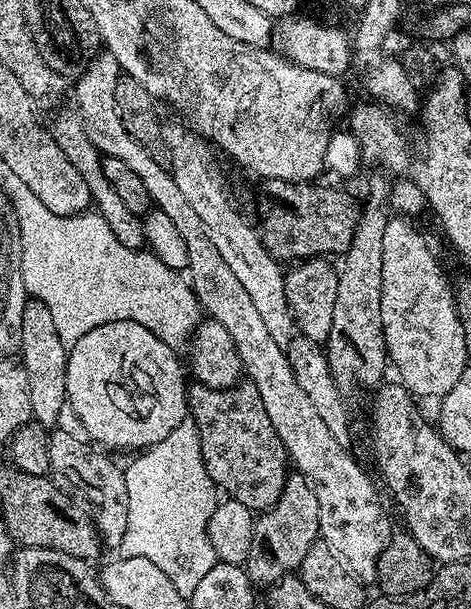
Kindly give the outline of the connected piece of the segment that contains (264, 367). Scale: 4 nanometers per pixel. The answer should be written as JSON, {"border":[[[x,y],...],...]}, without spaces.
{"border":[[[100,53],[79,79],[75,80],[78,109],[84,118],[90,141],[100,150],[101,156],[118,157],[118,161],[124,162],[130,168],[130,173],[136,174],[142,185],[146,185],[152,207],[170,217],[171,223],[178,228],[182,241],[186,241],[186,278],[192,285],[192,292],[200,302],[203,314],[218,321],[218,325],[224,326],[226,333],[230,333],[244,366],[243,374],[247,382],[258,389],[258,397],[262,397],[262,405],[266,405],[266,417],[270,417],[270,425],[274,425],[295,470],[312,486],[314,497],[318,497],[320,539],[361,583],[375,584],[376,562],[378,557],[382,557],[382,549],[386,549],[392,540],[394,528],[384,512],[384,503],[371,477],[356,464],[355,457],[348,452],[349,448],[345,444],[334,441],[330,429],[326,429],[326,421],[318,417],[310,397],[306,397],[306,389],[298,385],[298,377],[294,377],[294,369],[286,353],[278,341],[270,337],[262,316],[254,309],[254,301],[250,301],[238,277],[230,273],[226,261],[222,261],[218,249],[214,249],[214,241],[210,241],[198,213],[194,213],[194,208],[178,190],[171,170],[161,160],[160,164],[152,156],[155,154],[143,147],[126,129],[114,101],[114,93],[121,78],[118,61],[114,61],[112,55]]]}

